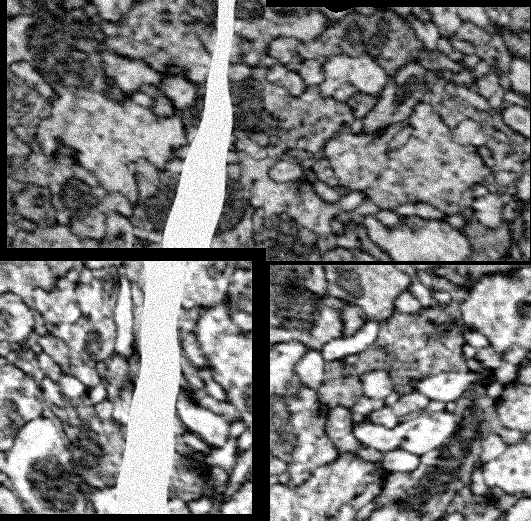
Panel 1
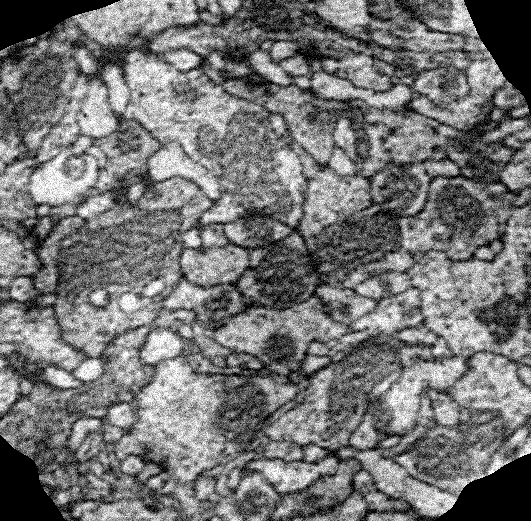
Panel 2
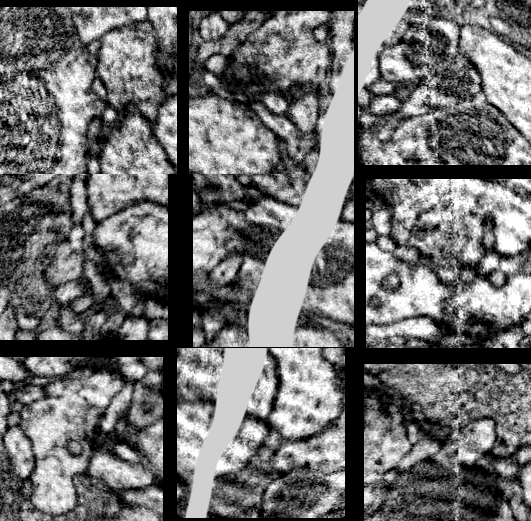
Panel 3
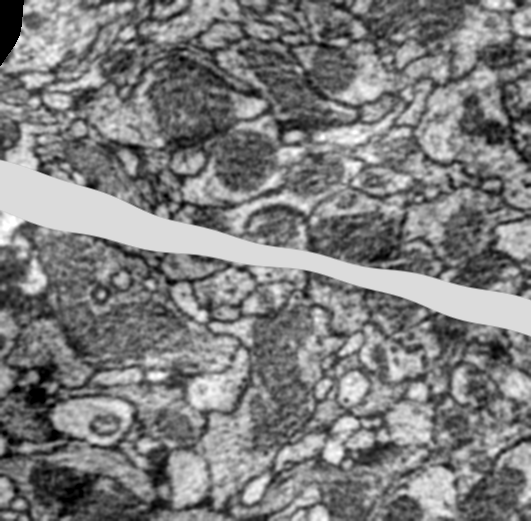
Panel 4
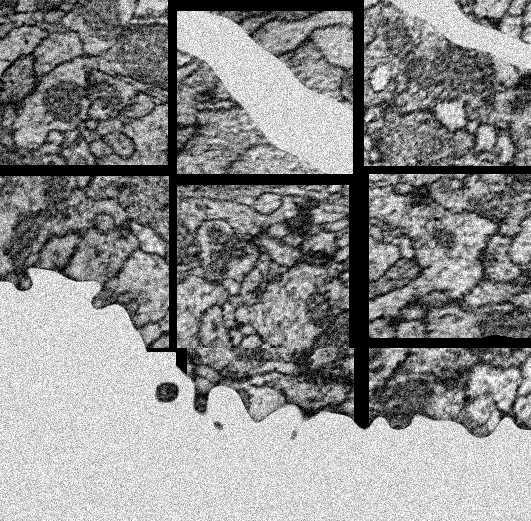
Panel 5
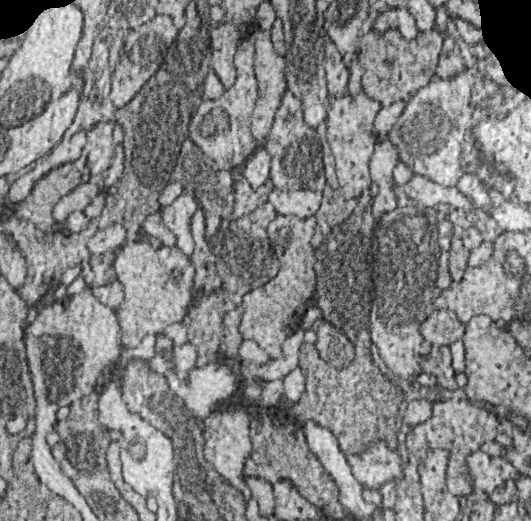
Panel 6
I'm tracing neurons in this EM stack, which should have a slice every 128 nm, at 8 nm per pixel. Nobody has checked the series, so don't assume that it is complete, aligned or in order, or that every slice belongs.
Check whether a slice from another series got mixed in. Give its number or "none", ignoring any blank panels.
3

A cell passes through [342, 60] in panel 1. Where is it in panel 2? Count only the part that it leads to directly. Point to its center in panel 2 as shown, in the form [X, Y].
[290, 477]

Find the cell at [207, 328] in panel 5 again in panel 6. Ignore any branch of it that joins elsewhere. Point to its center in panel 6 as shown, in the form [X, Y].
[529, 336]

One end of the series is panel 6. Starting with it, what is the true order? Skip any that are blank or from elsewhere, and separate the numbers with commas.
6, 5, 4, 2, 1

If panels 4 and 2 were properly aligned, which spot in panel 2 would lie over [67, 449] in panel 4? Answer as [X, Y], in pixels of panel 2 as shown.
[38, 152]

